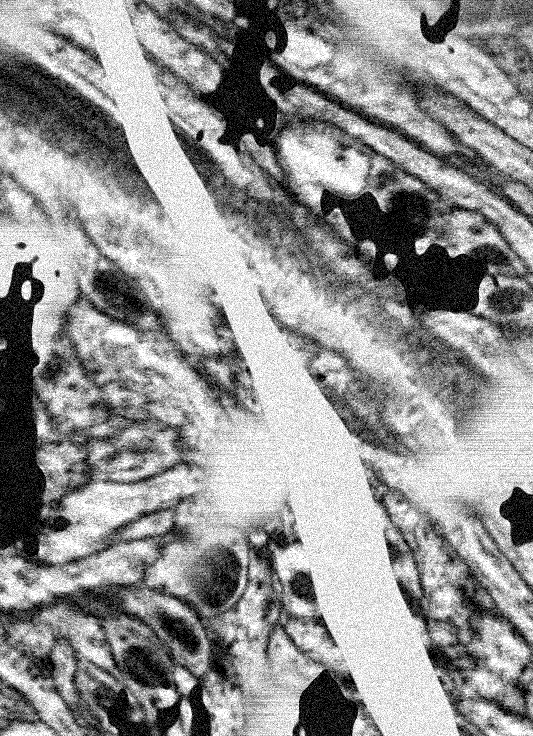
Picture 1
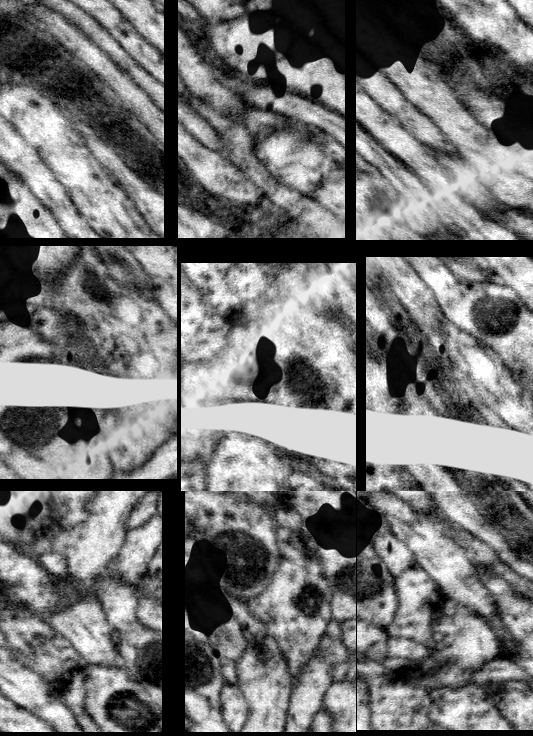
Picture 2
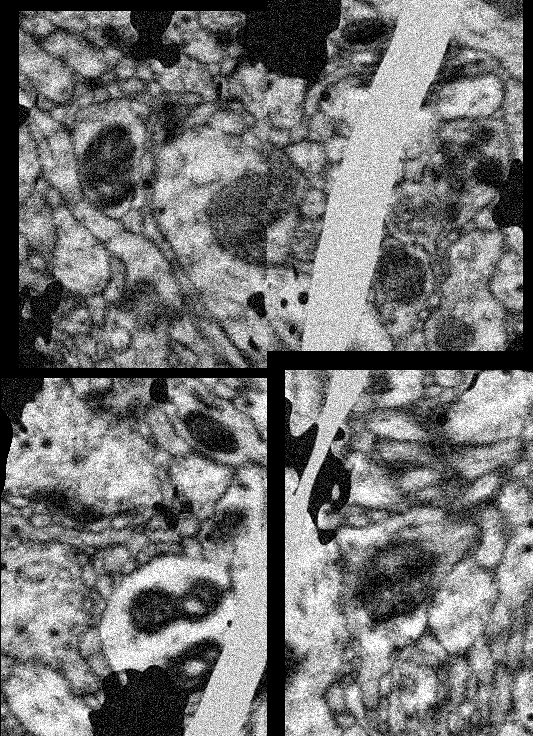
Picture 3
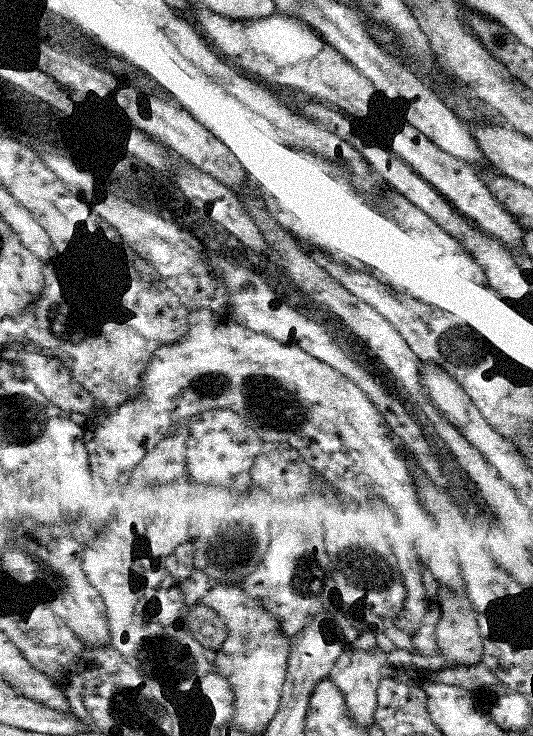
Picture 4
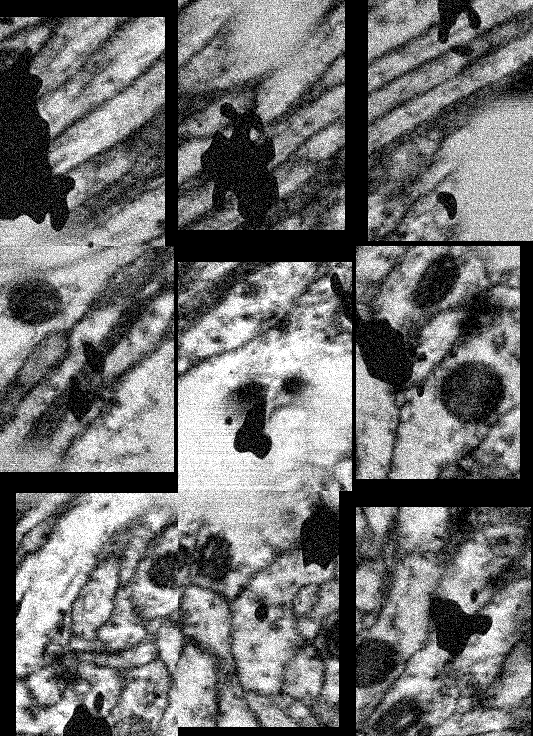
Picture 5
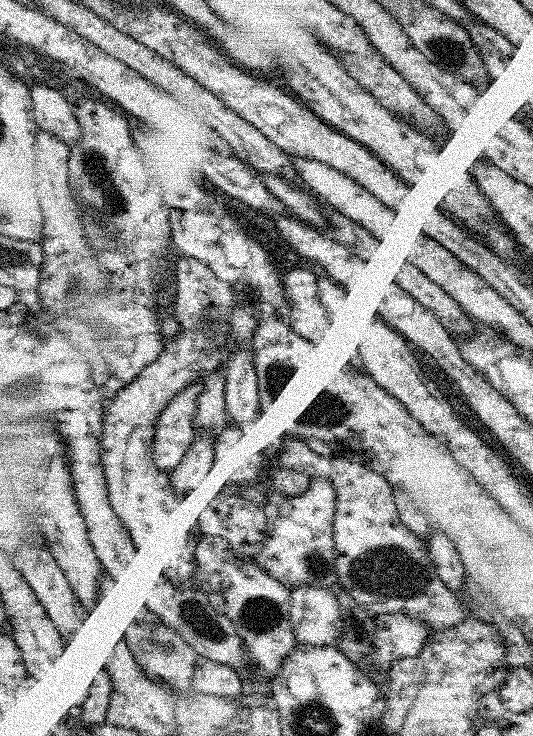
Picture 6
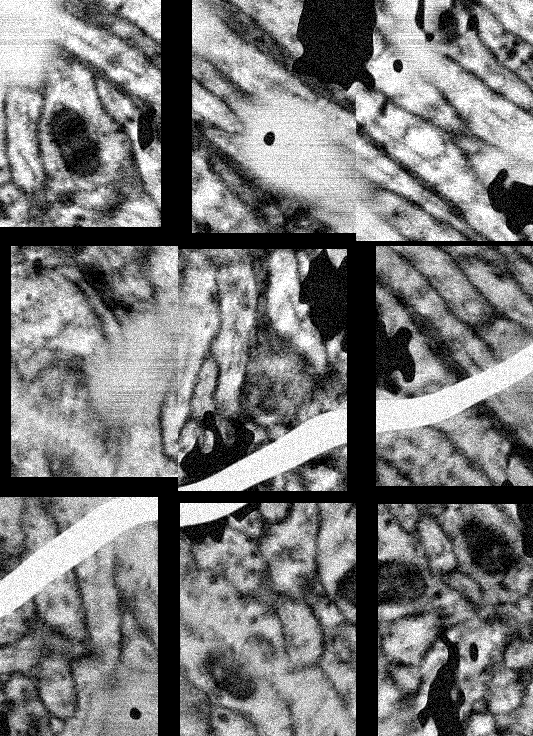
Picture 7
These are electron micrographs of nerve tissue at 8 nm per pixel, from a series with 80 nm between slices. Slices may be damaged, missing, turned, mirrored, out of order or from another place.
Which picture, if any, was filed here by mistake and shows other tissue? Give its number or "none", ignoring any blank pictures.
3

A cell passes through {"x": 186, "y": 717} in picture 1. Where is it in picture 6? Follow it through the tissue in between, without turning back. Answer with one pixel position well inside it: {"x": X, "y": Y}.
{"x": 210, "y": 678}

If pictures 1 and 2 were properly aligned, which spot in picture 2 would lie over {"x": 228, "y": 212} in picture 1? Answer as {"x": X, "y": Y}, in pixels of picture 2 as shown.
{"x": 214, "y": 215}

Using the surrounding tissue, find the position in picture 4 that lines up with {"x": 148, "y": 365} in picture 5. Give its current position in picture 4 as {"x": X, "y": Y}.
{"x": 355, "y": 387}

